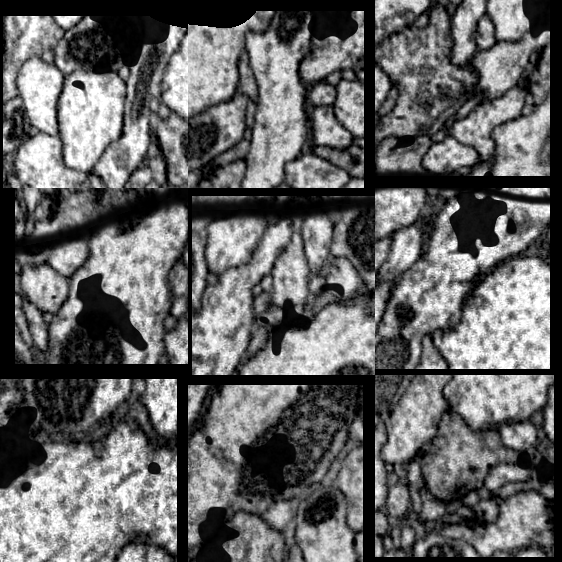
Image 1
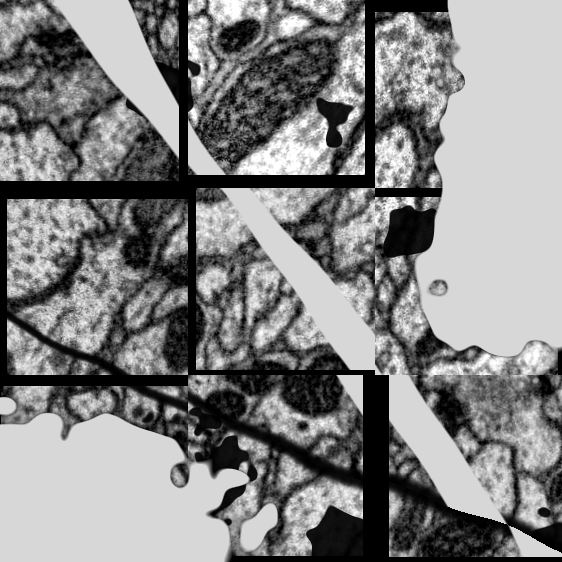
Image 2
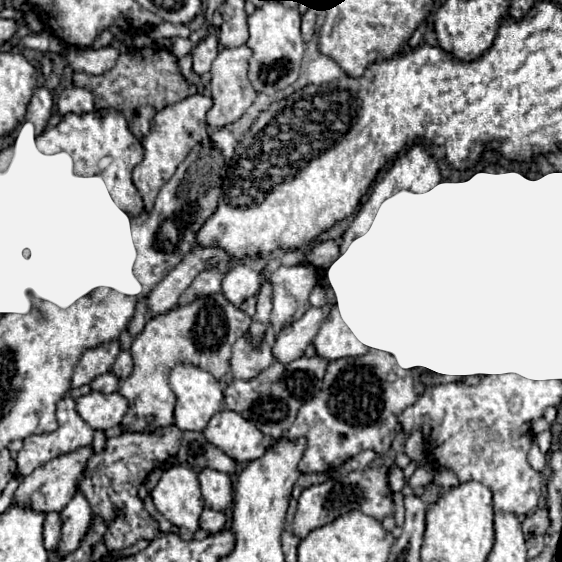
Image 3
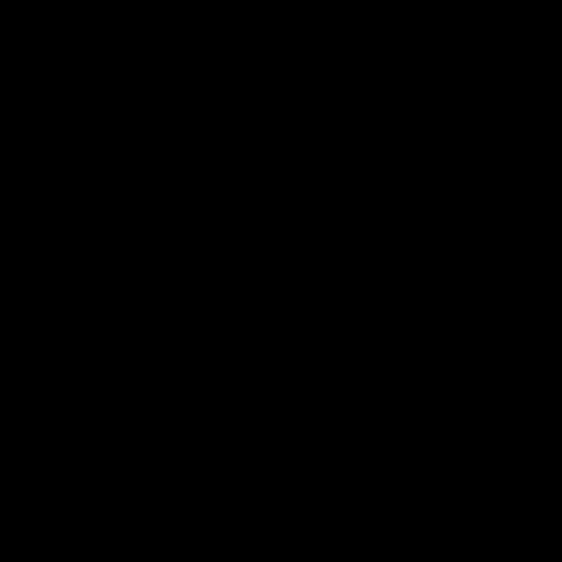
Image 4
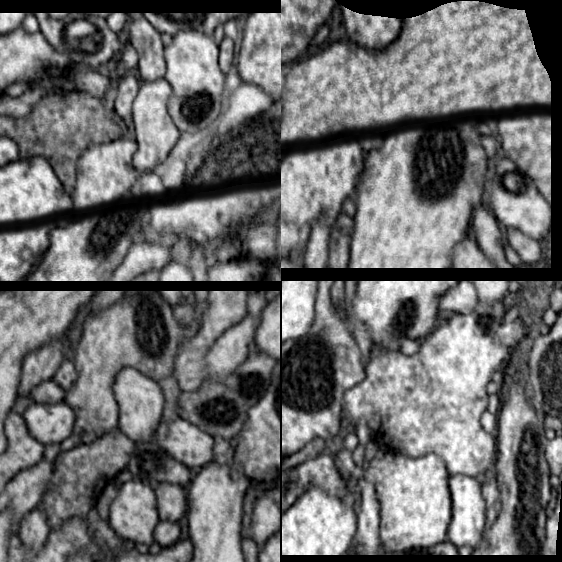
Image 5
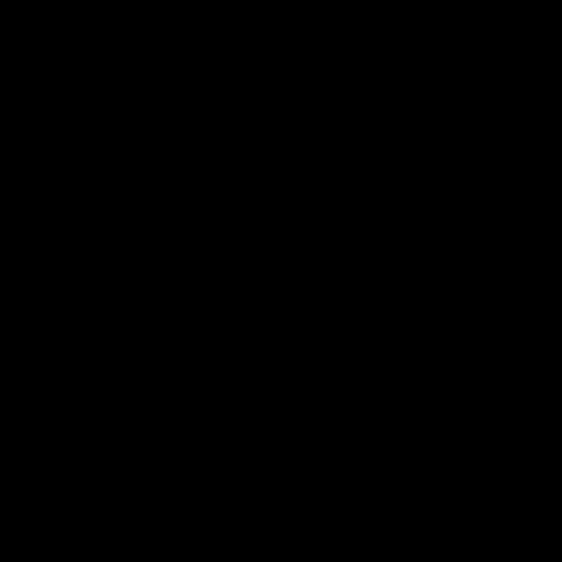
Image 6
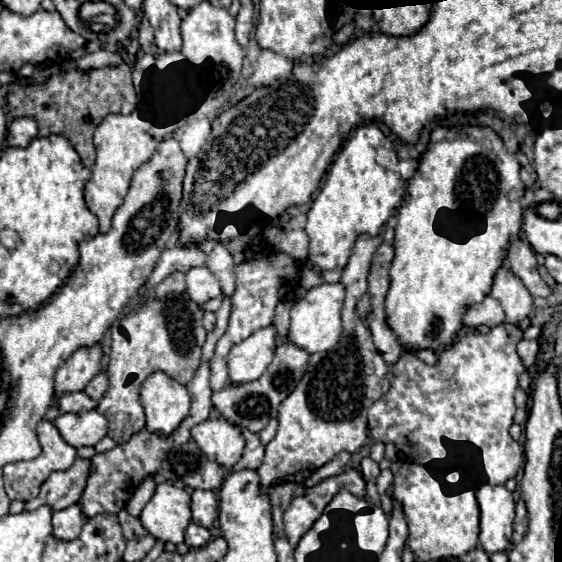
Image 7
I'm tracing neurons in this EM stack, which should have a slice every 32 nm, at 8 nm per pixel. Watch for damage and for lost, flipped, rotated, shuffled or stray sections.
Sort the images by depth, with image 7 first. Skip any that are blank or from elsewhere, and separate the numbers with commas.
7, 5, 3, 2, 1

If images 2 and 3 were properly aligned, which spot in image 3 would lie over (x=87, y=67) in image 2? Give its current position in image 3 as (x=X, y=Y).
(x=161, y=61)

